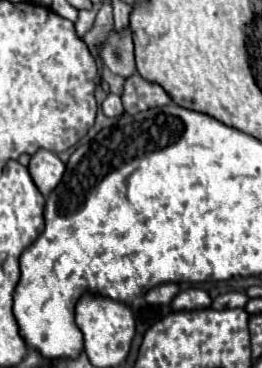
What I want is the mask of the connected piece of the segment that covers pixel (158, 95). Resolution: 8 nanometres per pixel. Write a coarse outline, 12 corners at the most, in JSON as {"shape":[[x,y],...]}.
{"shape":[[130,75],[122,103],[128,115],[170,105],[160,85]]}

